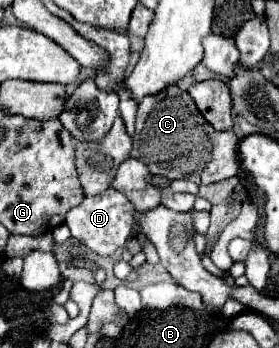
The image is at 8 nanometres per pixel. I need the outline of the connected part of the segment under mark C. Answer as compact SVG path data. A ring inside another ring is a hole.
M172 85L160 95L144 97L142 103L138 103L136 133L132 137L130 157L142 161L154 175L188 179L196 185L210 185L238 173L238 143L240 139L234 135L234 131L218 133L212 129L212 125L200 115L192 97Z

